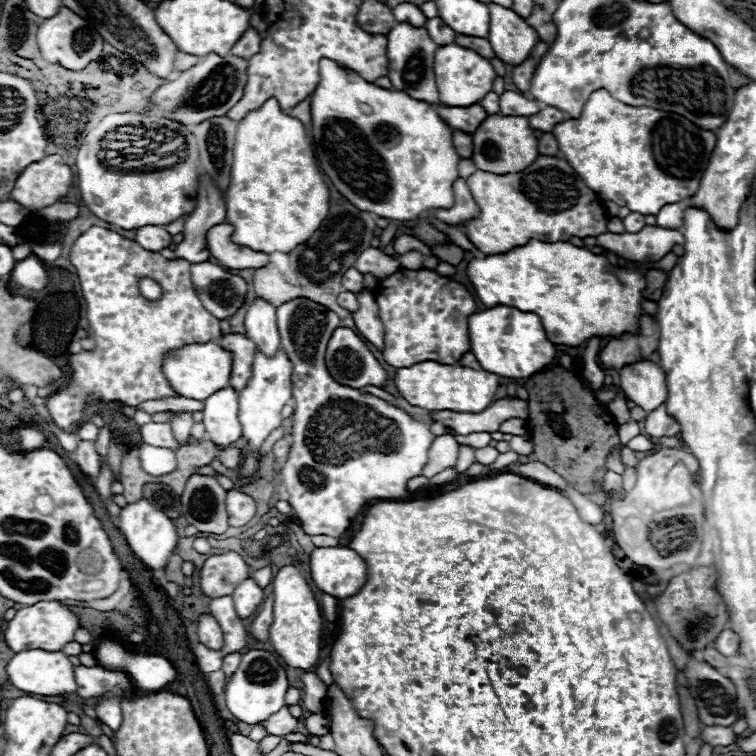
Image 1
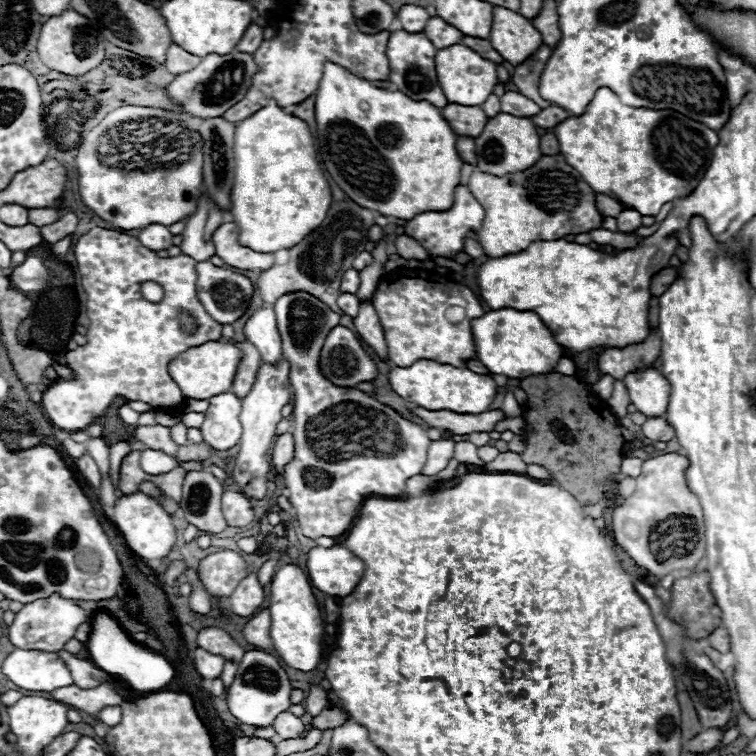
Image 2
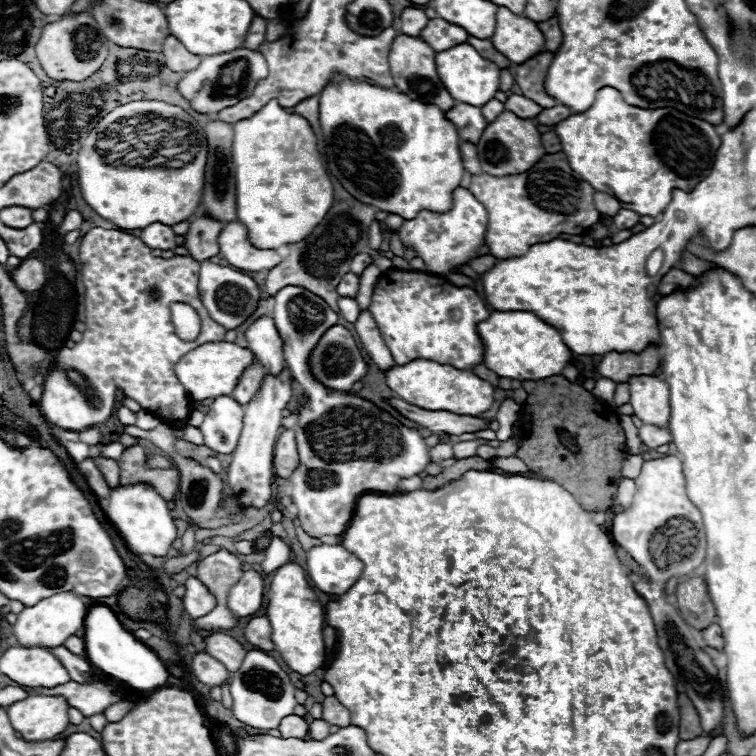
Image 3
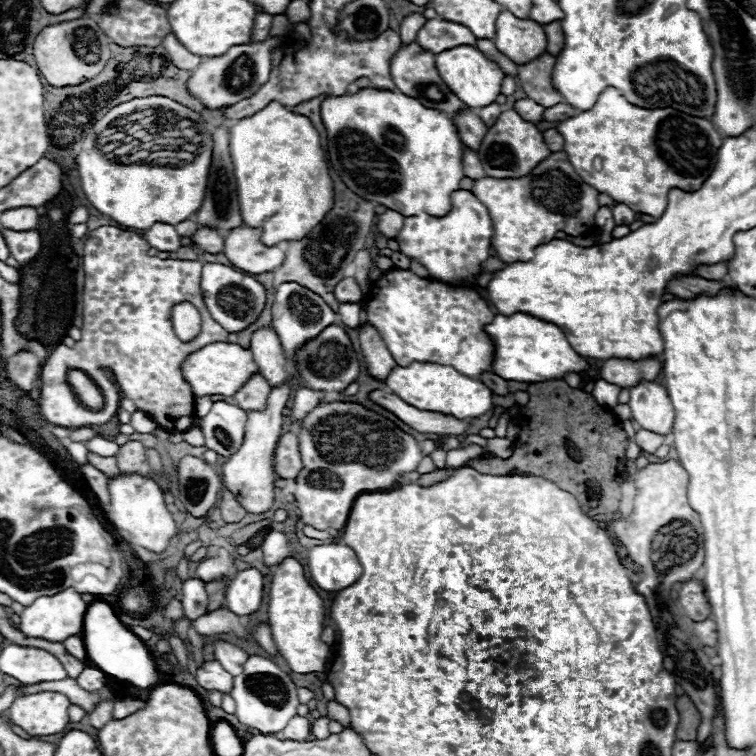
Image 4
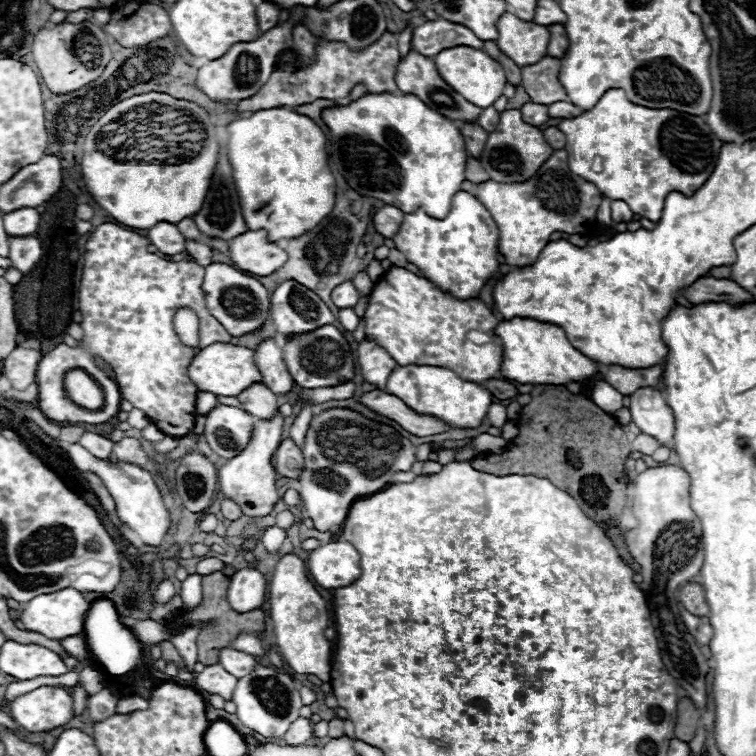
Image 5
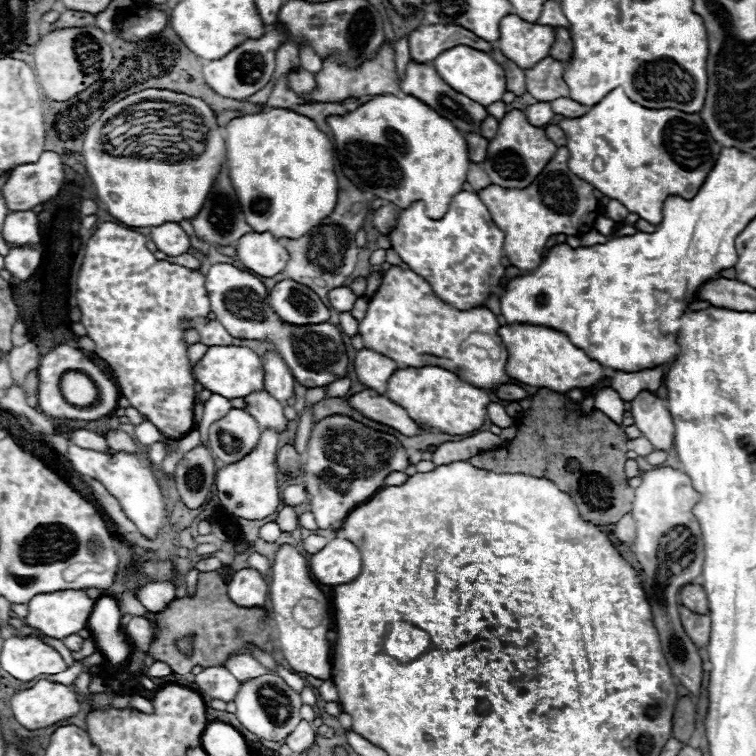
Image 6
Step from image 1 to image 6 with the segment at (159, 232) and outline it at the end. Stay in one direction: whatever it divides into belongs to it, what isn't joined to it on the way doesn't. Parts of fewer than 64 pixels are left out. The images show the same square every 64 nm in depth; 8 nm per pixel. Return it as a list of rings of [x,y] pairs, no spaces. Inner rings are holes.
[[[166,222],[162,226],[154,226],[150,230],[150,238],[158,246],[158,250],[168,256],[180,256],[180,254],[188,252],[188,248],[190,248],[190,240],[188,240],[186,232],[176,222]]]

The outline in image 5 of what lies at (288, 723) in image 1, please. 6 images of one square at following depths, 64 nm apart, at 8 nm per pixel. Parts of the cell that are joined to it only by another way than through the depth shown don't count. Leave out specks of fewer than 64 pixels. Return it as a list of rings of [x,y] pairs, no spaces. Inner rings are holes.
[[[298,718],[290,724],[288,732],[284,734],[284,742],[288,744],[306,744],[312,738],[312,722],[308,718]]]

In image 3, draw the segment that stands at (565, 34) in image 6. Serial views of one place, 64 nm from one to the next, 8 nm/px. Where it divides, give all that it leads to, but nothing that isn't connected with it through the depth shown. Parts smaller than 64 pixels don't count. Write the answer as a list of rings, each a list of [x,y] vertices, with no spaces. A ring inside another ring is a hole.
[[[552,16],[552,18],[544,20],[544,22],[538,22],[536,26],[542,30],[542,34],[546,38],[546,50],[556,52],[560,48],[560,44],[562,44],[562,32],[560,32],[560,26],[558,26],[558,18]]]

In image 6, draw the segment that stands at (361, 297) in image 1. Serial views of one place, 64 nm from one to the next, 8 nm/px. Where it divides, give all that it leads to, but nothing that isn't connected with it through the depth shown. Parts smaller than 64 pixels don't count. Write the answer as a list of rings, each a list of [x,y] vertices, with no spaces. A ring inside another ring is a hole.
[[[370,348],[358,350],[356,358],[354,358],[354,370],[356,370],[358,380],[362,384],[366,384],[368,388],[376,390],[378,394],[386,392],[386,382],[394,374],[396,368],[398,366],[394,360],[390,360],[384,354],[378,354]]]

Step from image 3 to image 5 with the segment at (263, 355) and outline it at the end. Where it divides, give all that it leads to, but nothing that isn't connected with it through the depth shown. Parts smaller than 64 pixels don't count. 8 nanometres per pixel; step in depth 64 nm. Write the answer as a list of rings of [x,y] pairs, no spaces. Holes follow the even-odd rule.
[[[266,338],[258,344],[254,350],[254,362],[260,368],[262,382],[274,392],[274,394],[288,394],[292,390],[292,376],[286,368],[282,350],[276,346],[274,338]]]

